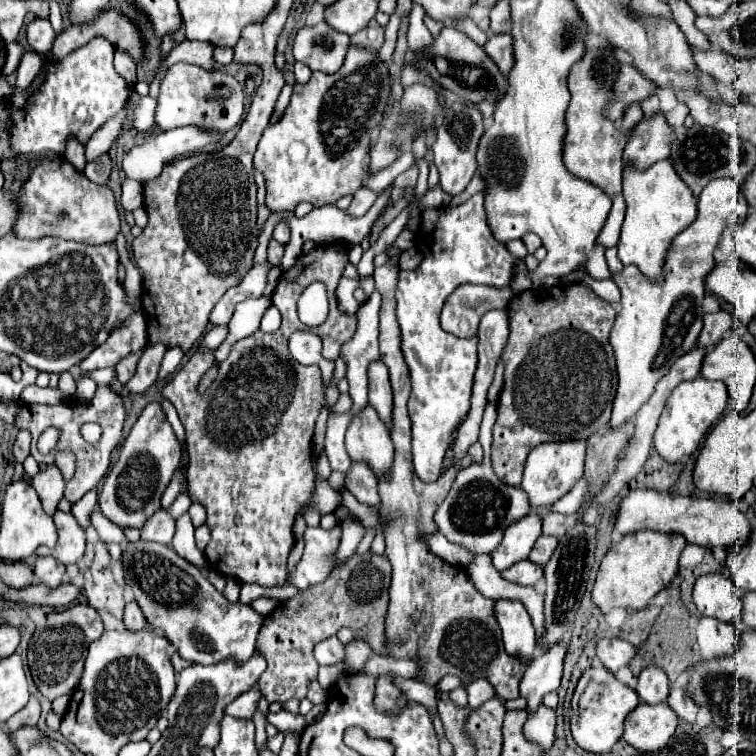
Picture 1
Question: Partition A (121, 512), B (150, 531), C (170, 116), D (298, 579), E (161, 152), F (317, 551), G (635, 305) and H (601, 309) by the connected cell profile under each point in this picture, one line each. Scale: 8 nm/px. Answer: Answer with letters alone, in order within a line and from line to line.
A
B
C
D F
E
G
H

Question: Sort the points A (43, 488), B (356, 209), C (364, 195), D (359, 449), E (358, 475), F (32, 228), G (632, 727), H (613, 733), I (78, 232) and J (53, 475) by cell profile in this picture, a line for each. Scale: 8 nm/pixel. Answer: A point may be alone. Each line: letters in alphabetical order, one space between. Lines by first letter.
A J
B C
D
E
F I
G
H

